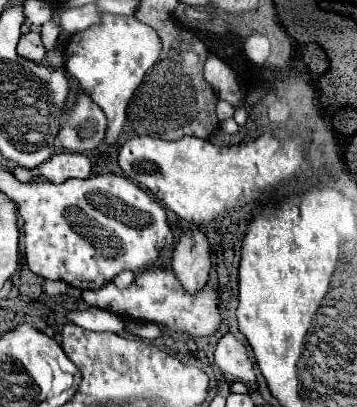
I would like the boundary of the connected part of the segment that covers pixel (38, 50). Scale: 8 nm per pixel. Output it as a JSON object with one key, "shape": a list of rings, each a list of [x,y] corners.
{"shape":[[[32,30],[32,32],[20,36],[20,42],[18,42],[16,52],[18,52],[20,58],[32,60],[32,62],[42,62],[46,50],[44,50],[44,44],[42,44],[42,40],[40,40],[40,34]]]}

